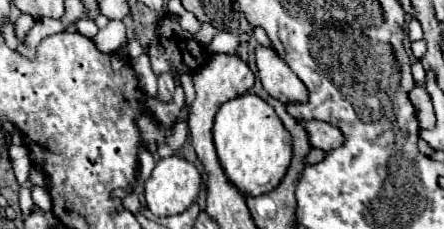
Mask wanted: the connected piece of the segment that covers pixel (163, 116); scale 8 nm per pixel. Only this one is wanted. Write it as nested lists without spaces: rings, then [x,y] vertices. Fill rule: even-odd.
[[[177,71],[174,73],[174,81],[176,84],[175,97],[173,97],[171,103],[161,103],[161,101],[157,101],[157,99],[153,99],[153,97],[145,97],[145,99],[143,99],[145,107],[147,107],[163,125],[167,125],[167,127],[173,127],[173,125],[175,125],[175,121],[177,121],[177,117],[179,117],[179,113],[181,113],[181,107],[183,107],[183,87]]]

